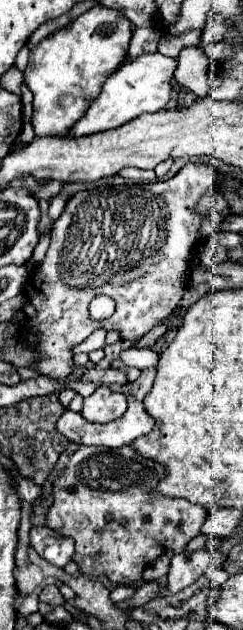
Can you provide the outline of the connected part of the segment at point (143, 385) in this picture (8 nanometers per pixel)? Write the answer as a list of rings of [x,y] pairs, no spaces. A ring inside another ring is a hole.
[[[149,367],[149,369],[143,369],[143,371],[141,371],[141,377],[131,383],[131,387],[133,387],[133,397],[135,397],[137,401],[143,401],[143,397],[151,391],[153,379],[155,379],[155,367]]]

